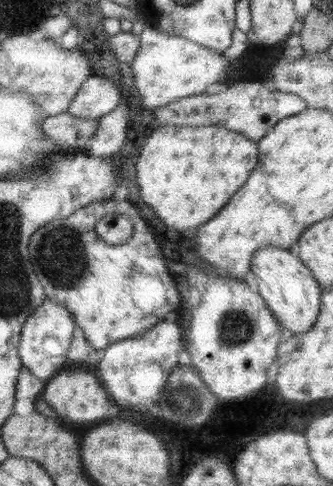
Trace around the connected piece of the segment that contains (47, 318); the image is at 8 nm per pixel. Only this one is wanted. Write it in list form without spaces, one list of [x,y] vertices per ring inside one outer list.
[[[48,296],[42,304],[26,319],[20,334],[18,355],[24,369],[36,375],[36,378],[47,382],[64,370],[64,364],[68,360],[68,349],[73,340],[75,320],[71,312],[60,303],[55,303]]]

